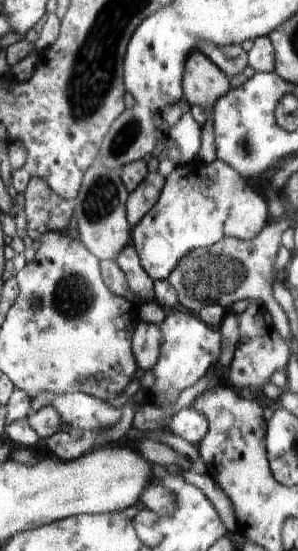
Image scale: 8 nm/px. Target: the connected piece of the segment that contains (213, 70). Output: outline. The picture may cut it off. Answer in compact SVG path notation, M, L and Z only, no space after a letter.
M199 50L191 52L187 58L187 72L185 72L185 100L189 106L203 106L207 110L207 120L199 134L199 152L197 160L211 164L217 160L215 156L215 134L213 134L213 104L223 98L231 86L223 70L211 62Z

